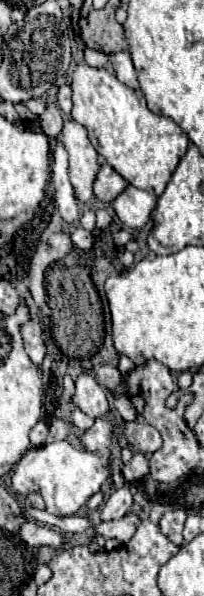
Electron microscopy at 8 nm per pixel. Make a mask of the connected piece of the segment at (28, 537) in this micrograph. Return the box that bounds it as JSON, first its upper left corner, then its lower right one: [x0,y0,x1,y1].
[19,521,65,547]

